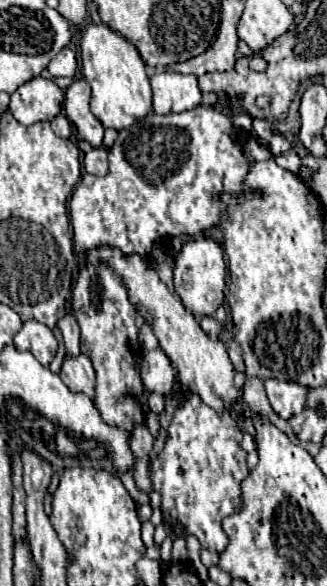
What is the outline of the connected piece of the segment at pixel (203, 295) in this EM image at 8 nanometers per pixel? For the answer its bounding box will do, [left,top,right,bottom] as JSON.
[174,237,226,319]

